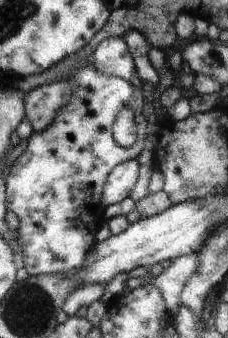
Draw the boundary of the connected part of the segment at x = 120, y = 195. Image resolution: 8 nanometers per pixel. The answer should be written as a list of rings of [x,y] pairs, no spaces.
[[[133,159],[120,164],[112,175],[108,178],[106,189],[104,190],[104,201],[110,204],[123,202],[132,196],[139,178],[139,161]]]

